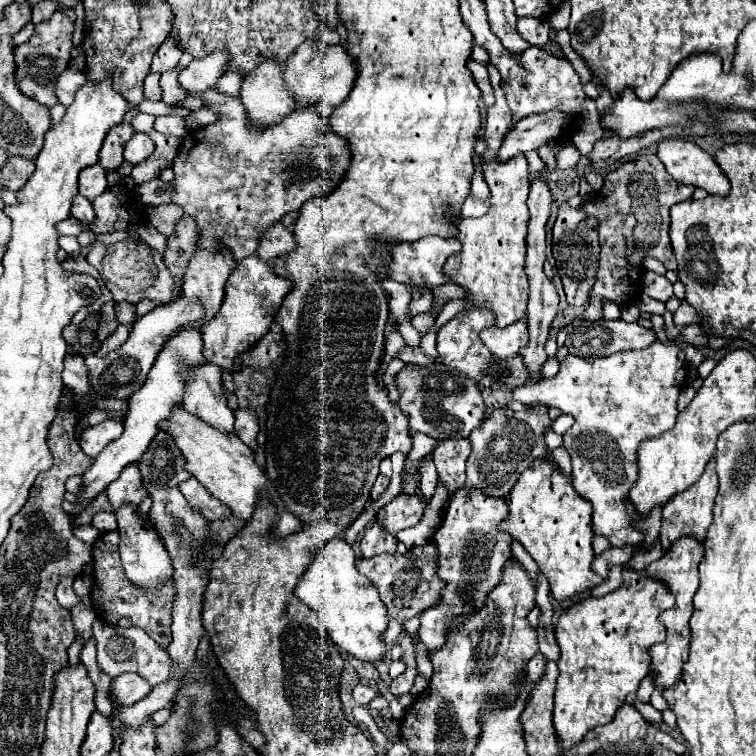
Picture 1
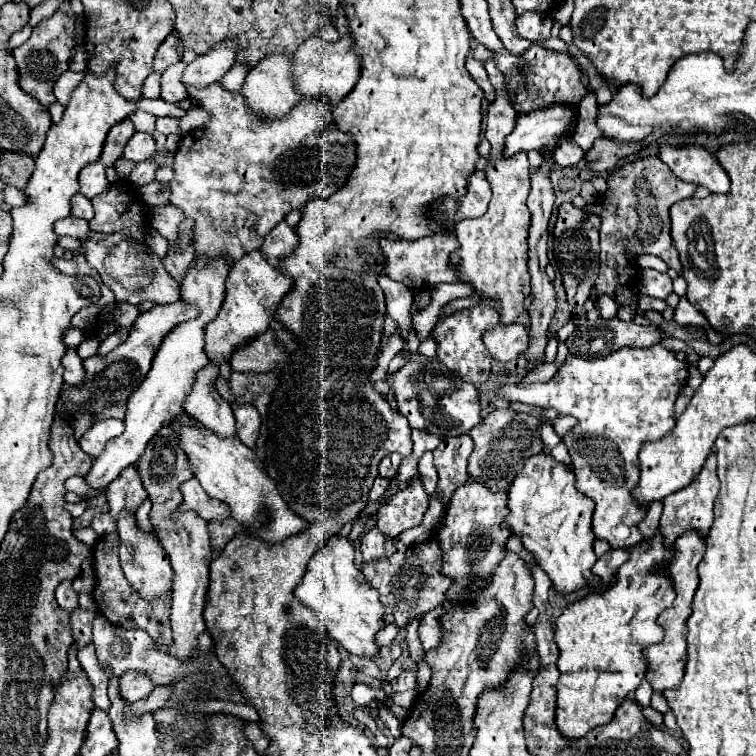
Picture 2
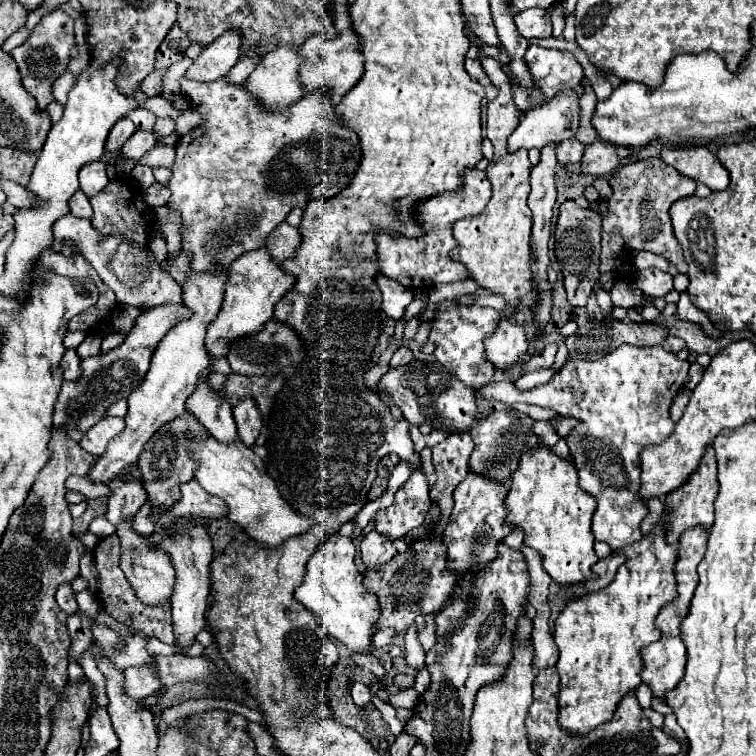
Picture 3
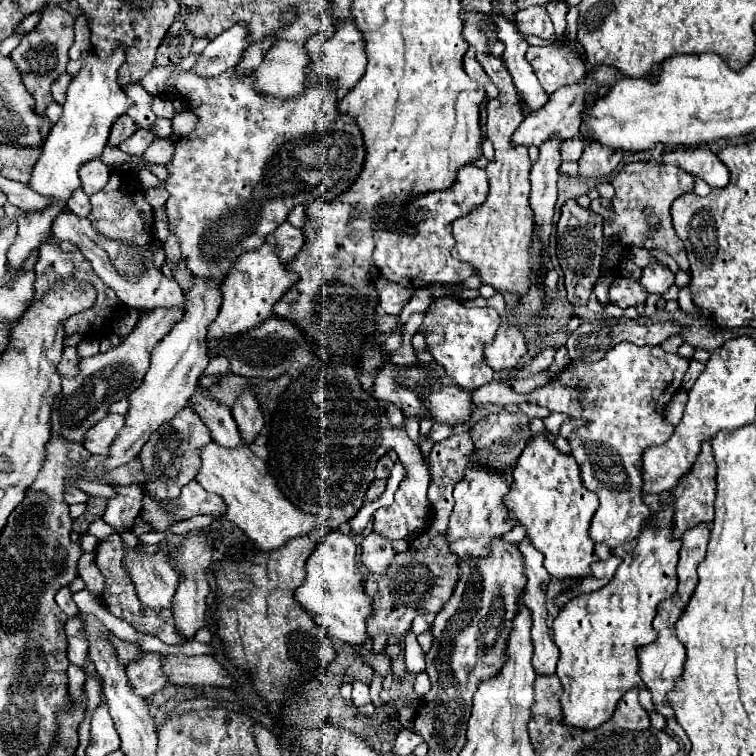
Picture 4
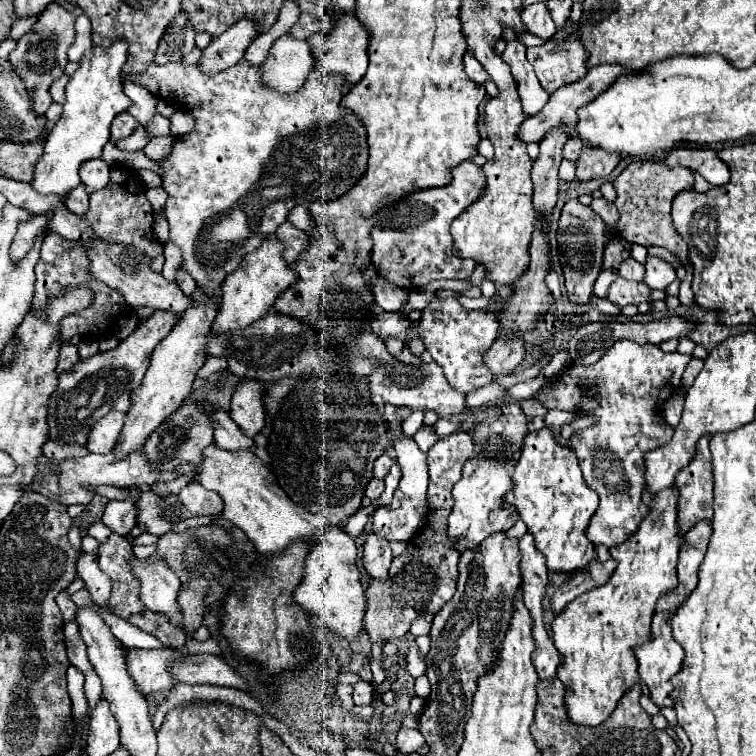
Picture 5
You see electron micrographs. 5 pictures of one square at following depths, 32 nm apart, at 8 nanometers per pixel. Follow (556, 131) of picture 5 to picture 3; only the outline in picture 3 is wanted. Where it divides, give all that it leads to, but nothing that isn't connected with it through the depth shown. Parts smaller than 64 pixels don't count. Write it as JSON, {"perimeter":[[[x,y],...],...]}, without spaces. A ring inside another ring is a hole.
{"perimeter":[[[546,144],[544,148],[540,148],[540,162],[536,166],[532,166],[532,174],[530,174],[530,184],[532,184],[532,192],[528,196],[528,206],[534,214],[534,226],[532,226],[532,252],[534,252],[534,264],[532,264],[532,274],[534,274],[534,290],[538,292],[538,306],[536,306],[536,326],[544,328],[546,322],[550,320],[550,310],[552,310],[552,290],[546,282],[546,268],[548,268],[548,238],[550,238],[550,220],[552,220],[552,208],[556,202],[556,166],[558,166],[558,158],[556,158],[556,148],[558,144]]]}

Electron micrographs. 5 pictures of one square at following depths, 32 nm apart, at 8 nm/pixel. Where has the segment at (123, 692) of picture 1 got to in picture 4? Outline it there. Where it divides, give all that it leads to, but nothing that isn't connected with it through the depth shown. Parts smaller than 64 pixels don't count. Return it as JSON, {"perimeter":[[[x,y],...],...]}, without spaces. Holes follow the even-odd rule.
{"perimeter":[[[142,652],[140,660],[128,664],[126,674],[138,696],[148,698],[154,692],[160,692],[170,686],[168,676],[164,676],[164,668],[162,668],[164,658],[166,656],[160,652]]]}

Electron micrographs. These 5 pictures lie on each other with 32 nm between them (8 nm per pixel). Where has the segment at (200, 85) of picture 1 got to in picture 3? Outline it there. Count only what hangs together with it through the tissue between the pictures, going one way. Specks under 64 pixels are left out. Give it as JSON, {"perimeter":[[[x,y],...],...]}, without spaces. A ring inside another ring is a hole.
{"perimeter":[[[240,30],[226,32],[216,42],[208,44],[208,48],[202,50],[202,54],[188,68],[186,76],[200,82],[216,80],[228,74],[228,70],[240,60],[240,50],[242,50]]]}

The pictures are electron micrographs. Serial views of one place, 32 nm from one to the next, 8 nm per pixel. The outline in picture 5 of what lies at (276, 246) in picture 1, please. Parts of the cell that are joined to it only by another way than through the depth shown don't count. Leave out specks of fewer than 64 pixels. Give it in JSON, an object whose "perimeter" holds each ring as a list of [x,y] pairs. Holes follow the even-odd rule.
{"perimeter":[[[284,222],[278,230],[276,230],[276,236],[280,240],[284,240],[286,244],[286,250],[284,250],[284,258],[288,264],[294,262],[294,258],[300,258],[302,252],[306,252],[308,244],[310,244],[310,234],[304,232],[304,230],[298,230],[294,228],[290,222]]]}

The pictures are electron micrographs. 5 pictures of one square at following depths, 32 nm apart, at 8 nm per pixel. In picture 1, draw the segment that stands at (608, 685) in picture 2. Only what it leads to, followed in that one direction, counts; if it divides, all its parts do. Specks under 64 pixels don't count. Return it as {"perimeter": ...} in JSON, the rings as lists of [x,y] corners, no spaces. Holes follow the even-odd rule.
{"perimeter":[[[660,540],[654,546],[636,546],[628,564],[622,566],[622,586],[600,598],[586,598],[570,606],[556,624],[560,646],[558,684],[554,696],[554,728],[562,748],[570,748],[598,724],[612,722],[616,710],[634,694],[640,680],[650,672],[648,648],[666,638],[666,628],[658,616],[674,606],[668,584],[644,576],[644,568],[664,556]]]}

